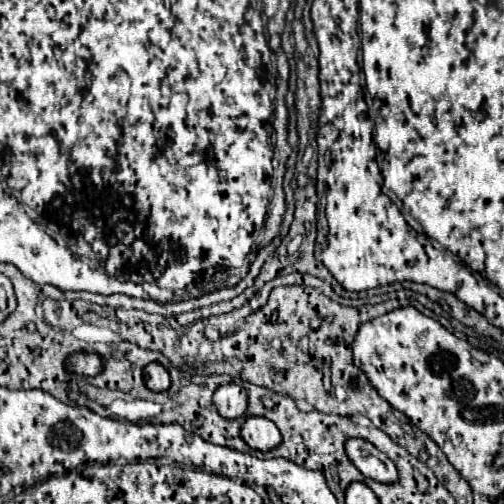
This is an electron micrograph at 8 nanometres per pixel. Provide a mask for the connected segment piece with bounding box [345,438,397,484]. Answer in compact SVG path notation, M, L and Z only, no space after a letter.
M351 438L345 444L345 452L349 460L357 466L357 470L367 478L373 478L383 484L391 484L397 480L395 464L383 452L379 452L371 442L363 438Z

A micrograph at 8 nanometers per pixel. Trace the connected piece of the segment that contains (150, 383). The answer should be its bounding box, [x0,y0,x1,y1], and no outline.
[145,362,171,392]

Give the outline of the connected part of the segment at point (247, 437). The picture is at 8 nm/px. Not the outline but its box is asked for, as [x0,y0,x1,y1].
[241,416,281,452]

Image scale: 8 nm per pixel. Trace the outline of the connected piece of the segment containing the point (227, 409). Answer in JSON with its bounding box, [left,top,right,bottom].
[213,382,247,418]

